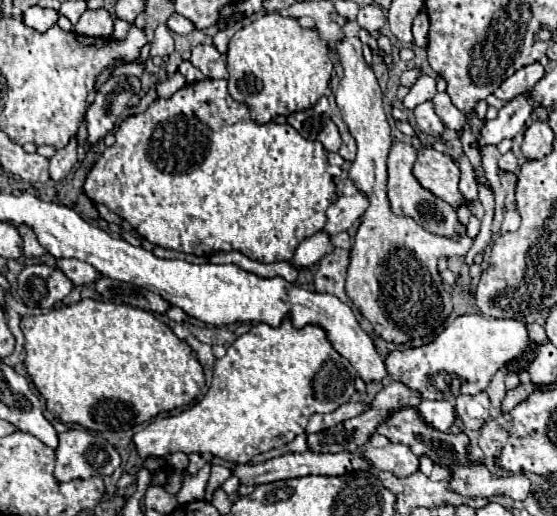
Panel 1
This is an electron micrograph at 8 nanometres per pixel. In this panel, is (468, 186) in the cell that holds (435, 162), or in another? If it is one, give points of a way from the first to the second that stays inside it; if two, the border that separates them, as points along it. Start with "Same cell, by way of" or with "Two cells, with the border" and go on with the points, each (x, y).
Two cells, with the border (457, 162), (458, 167), (460, 168), (459, 189), (463, 196), (465, 197), (465, 199), (467, 200), (467, 202)

